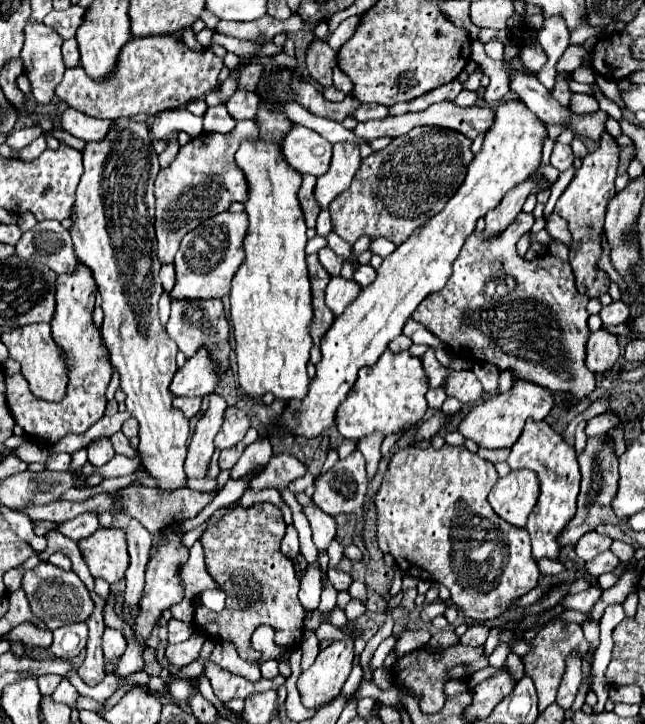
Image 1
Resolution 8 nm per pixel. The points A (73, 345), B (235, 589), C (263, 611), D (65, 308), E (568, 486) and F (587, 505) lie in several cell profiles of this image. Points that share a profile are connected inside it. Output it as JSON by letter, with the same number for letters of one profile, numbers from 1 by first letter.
{"A":1,"B":2,"C":2,"D":1,"E":3,"F":4}

